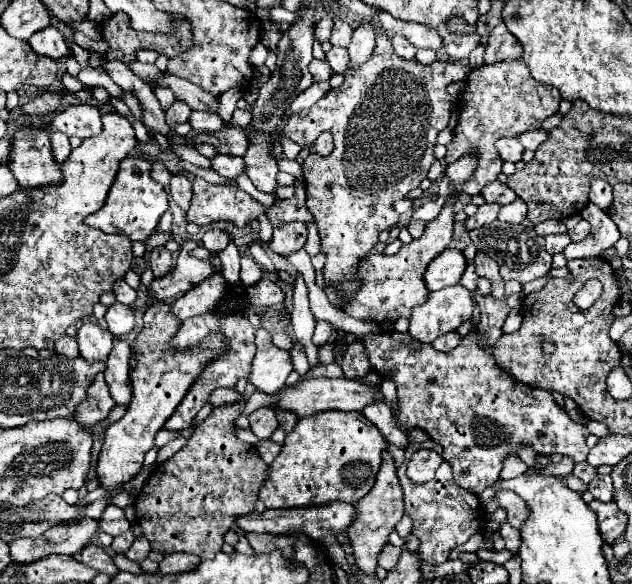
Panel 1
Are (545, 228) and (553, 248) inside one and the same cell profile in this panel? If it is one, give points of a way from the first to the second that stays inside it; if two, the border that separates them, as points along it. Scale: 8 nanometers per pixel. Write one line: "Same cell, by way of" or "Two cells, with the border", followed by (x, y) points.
Two cells, with the border (545, 237), (552, 234), (567, 233)

